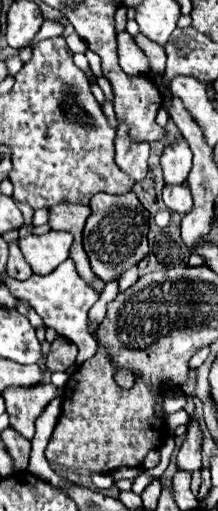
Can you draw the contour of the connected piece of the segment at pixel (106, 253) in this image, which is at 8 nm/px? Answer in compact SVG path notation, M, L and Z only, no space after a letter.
M134 191L124 195L98 193L90 203L90 217L84 227L84 251L88 253L92 271L98 279L114 281L132 265L138 265L148 255L148 211L138 201Z

